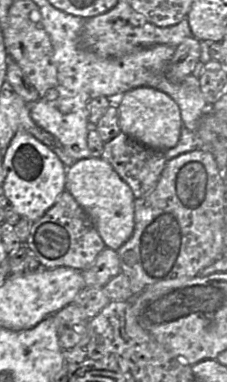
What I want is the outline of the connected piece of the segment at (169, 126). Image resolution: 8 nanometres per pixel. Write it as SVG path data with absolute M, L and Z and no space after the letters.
M138 87L124 93L117 108L123 134L148 148L165 151L177 145L182 129L181 113L177 103L166 93L150 87Z

